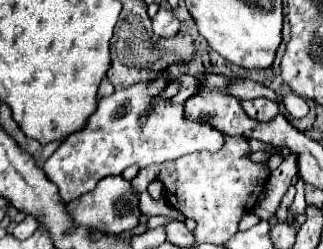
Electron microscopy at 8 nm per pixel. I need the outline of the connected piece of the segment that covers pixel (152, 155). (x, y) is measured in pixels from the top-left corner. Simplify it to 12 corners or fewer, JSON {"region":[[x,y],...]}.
{"region":[[167,77],[103,97],[43,165],[69,203],[129,165],[223,147],[163,97]]}

